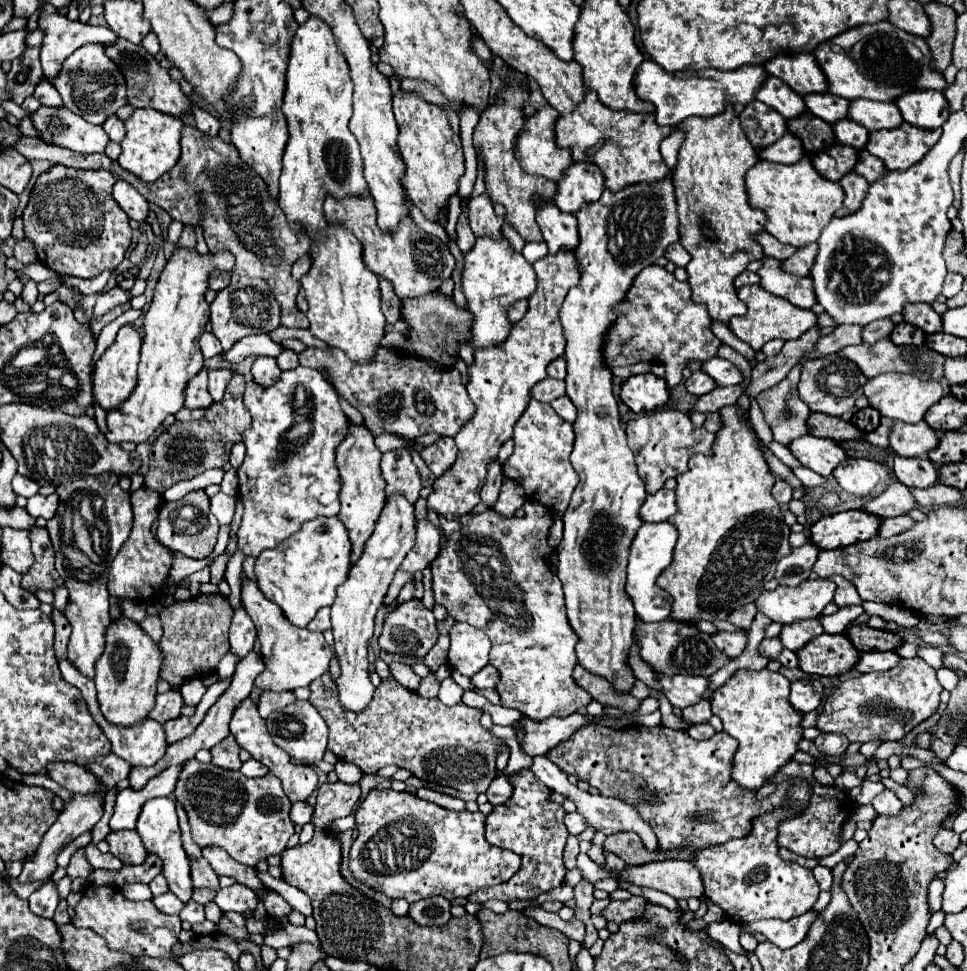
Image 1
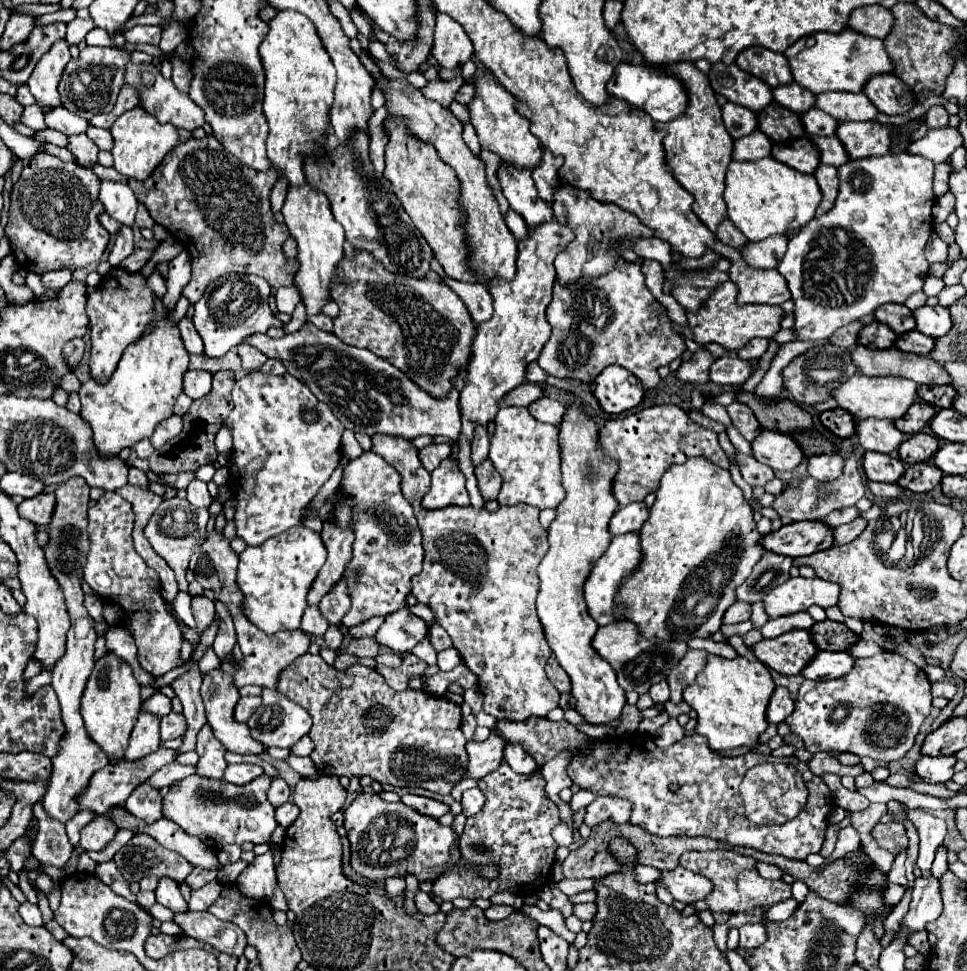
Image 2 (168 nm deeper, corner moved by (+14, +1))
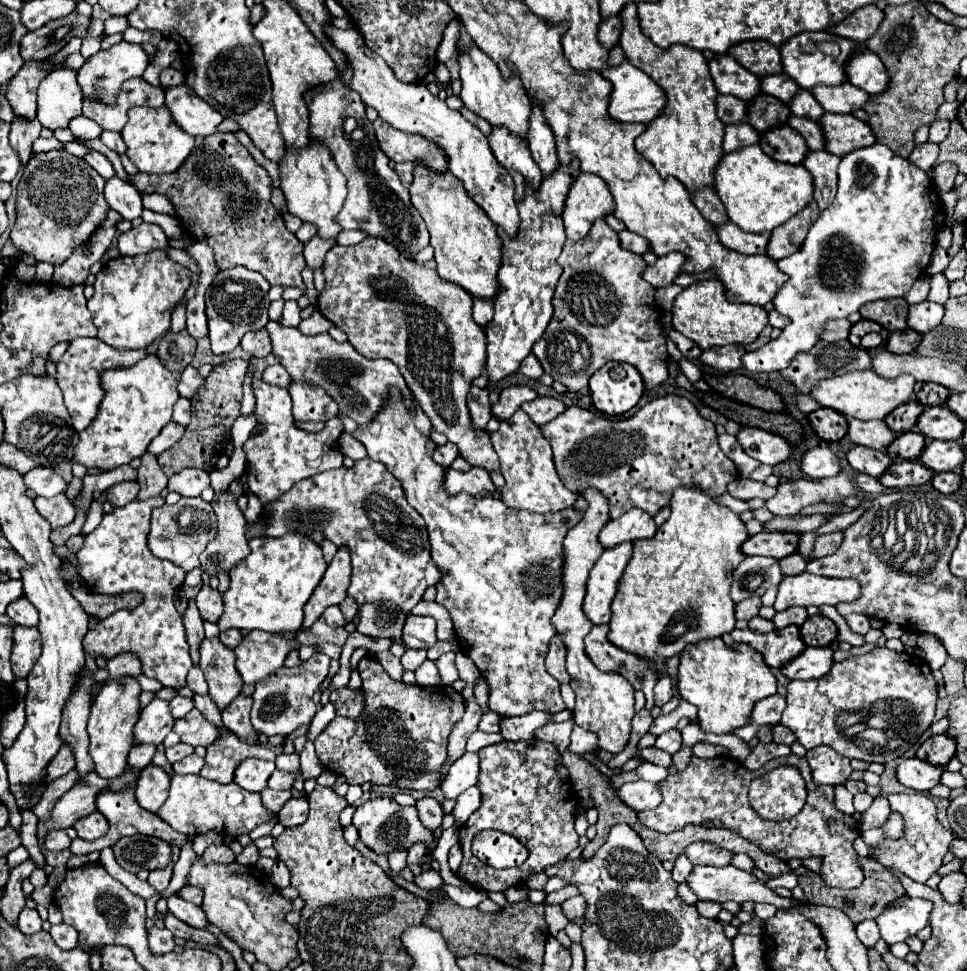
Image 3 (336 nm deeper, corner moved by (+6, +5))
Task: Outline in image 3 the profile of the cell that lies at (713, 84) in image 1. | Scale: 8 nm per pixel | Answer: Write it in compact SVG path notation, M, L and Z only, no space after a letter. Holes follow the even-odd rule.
M624 60L620 66L608 68L606 72L602 72L602 76L606 80L610 80L610 84L612 84L610 104L608 104L608 116L612 120L648 124L666 106L666 94L662 92L662 88L658 84L654 84L654 80L648 74L644 74L642 70L632 66L628 60Z

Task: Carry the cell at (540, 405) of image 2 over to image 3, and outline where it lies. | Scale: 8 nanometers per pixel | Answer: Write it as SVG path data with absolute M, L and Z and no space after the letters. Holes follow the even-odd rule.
M536 398L532 402L522 404L522 410L526 410L526 414L530 416L530 420L538 426L554 420L558 414L562 414L566 410L566 406L558 400L558 398Z

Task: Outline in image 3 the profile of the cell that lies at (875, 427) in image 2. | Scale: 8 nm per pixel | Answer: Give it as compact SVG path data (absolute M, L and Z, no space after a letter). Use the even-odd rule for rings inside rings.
M848 420L848 440L858 446L886 452L886 444L894 440L894 432L884 424L884 420Z

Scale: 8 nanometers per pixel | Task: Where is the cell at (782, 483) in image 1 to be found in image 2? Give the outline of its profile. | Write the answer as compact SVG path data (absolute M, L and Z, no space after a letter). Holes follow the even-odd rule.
M738 454L736 460L738 460L738 464L742 464L742 466L740 466L740 472L742 472L744 480L746 480L752 488L756 488L756 486L764 488L764 486L774 478L774 470L766 468L766 464L760 464L758 460L754 460L754 458L750 458L750 456Z

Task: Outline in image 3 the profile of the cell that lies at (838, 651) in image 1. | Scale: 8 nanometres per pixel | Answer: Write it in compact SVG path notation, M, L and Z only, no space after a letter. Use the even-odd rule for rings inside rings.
M786 626L782 630L772 630L768 634L758 634L752 632L750 628L746 630L738 630L734 628L732 634L728 634L730 642L736 644L748 644L752 646L756 652L762 654L764 662L770 668L778 668L790 660L794 660L806 646L800 638L798 626Z

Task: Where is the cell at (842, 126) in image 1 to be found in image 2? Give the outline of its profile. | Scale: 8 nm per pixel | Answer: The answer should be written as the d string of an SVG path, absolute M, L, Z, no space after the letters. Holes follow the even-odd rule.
M812 108L812 110L804 112L802 114L802 124L804 124L806 132L812 134L812 136L834 136L836 126L838 126L838 122L830 114L826 114L818 108Z

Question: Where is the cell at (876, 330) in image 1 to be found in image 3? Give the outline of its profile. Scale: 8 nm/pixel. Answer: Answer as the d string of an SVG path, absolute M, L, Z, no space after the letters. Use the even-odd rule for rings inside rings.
M846 318L842 320L828 320L826 322L826 328L822 330L822 336L820 340L826 340L826 342L838 342L838 340L846 340L848 334L850 334L850 322Z

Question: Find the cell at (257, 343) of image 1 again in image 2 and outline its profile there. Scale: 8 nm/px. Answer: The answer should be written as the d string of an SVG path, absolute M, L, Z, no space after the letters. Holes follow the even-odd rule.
M306 322L298 332L270 338L266 334L254 334L244 340L264 352L268 358L278 358L286 370L304 382L318 400L326 402L334 416L348 428L364 434L388 434L412 440L422 434L442 434L450 440L460 438L460 470L466 476L468 492L472 506L482 508L484 500L476 486L474 466L470 462L470 444L460 436L460 408L458 408L458 390L452 388L446 398L434 398L428 392L422 392L400 368L390 366L388 360L382 360L370 350L354 348L344 344L336 334L322 332L312 322Z

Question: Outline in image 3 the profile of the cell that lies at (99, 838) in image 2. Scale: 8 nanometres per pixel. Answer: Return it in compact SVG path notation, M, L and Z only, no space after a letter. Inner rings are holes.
M92 812L90 816L84 816L82 820L76 820L74 830L78 832L78 838L82 838L82 840L96 840L96 838L106 834L108 822L100 812Z

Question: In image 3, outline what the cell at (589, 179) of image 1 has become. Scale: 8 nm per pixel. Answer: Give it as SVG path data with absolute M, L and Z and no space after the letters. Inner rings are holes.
M538 100L534 102L534 112L530 114L530 132L526 136L530 152L536 160L536 164L540 166L540 170L544 174L552 174L554 168L560 166L558 156L556 156L556 142L554 142L554 134L550 130L550 126L546 124L546 118L542 114L542 106L538 104Z

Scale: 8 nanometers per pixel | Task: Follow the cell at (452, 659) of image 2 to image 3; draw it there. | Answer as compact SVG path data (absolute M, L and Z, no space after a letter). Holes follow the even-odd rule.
M446 652L436 660L438 674L442 676L442 684L452 684L458 680L458 670L454 664L454 652Z

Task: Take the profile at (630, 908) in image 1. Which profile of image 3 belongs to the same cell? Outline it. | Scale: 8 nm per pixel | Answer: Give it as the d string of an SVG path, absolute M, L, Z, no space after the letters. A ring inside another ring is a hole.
M572 896L572 898L564 900L564 902L560 904L560 908L562 908L562 912L564 912L564 916L566 916L568 920L574 920L574 918L578 918L578 916L584 914L586 902L584 902L582 896Z

